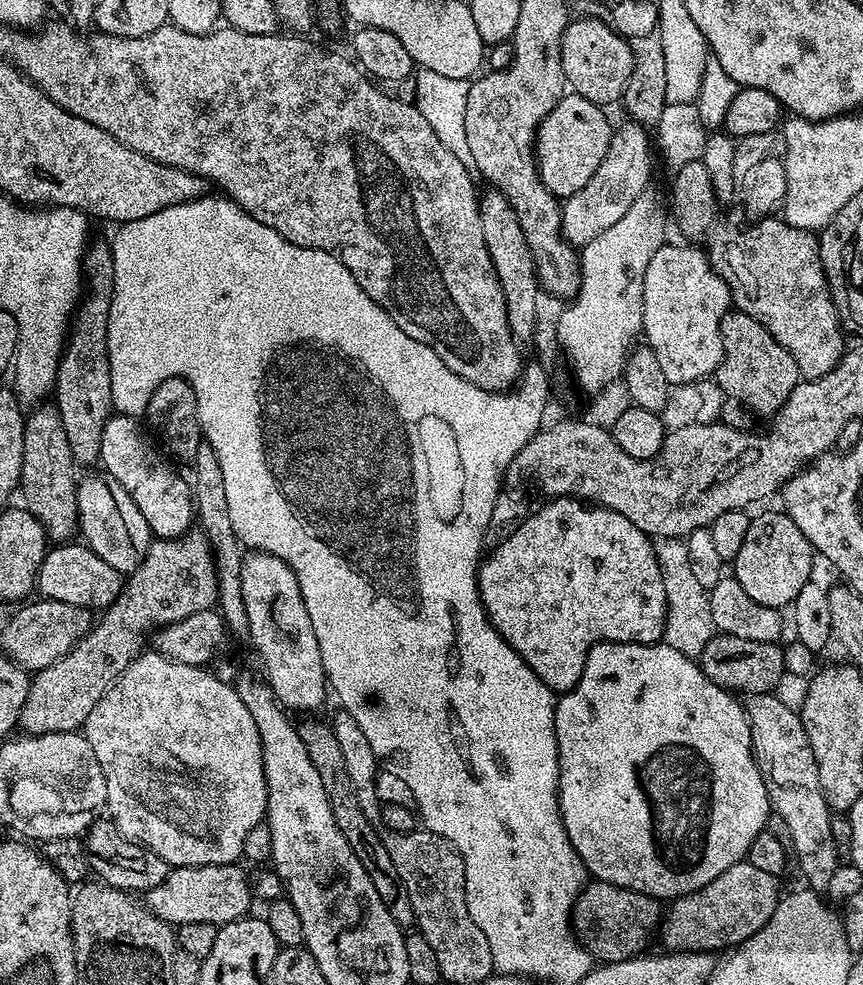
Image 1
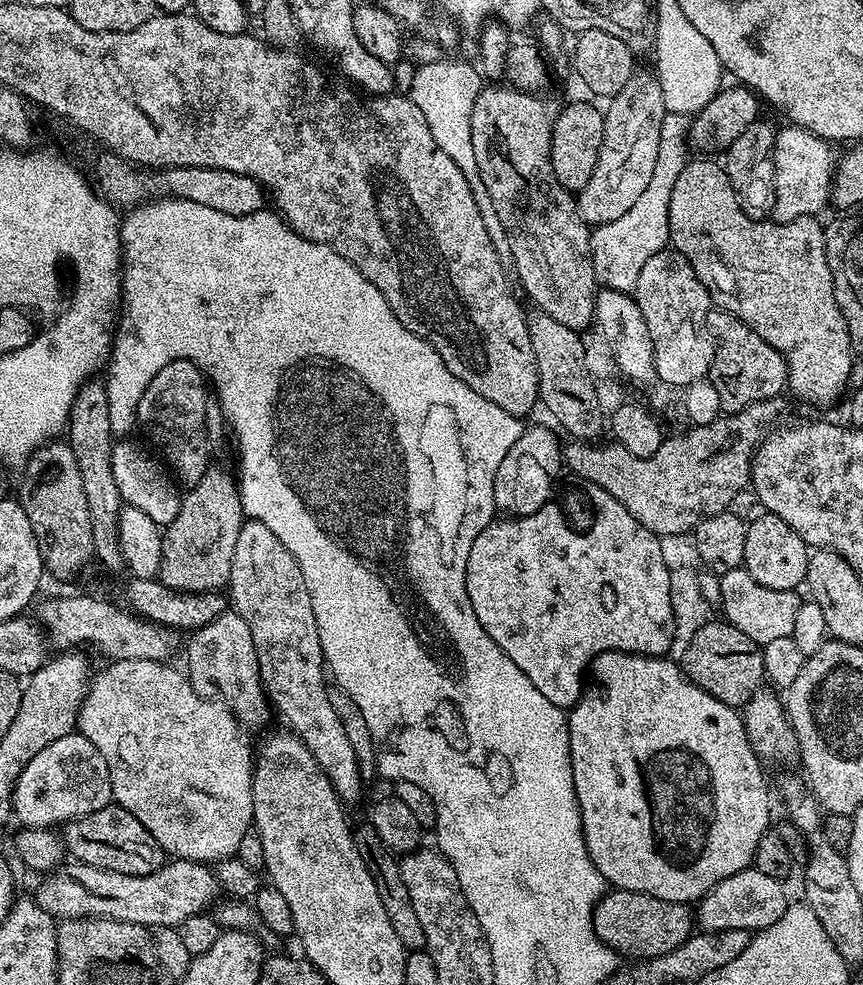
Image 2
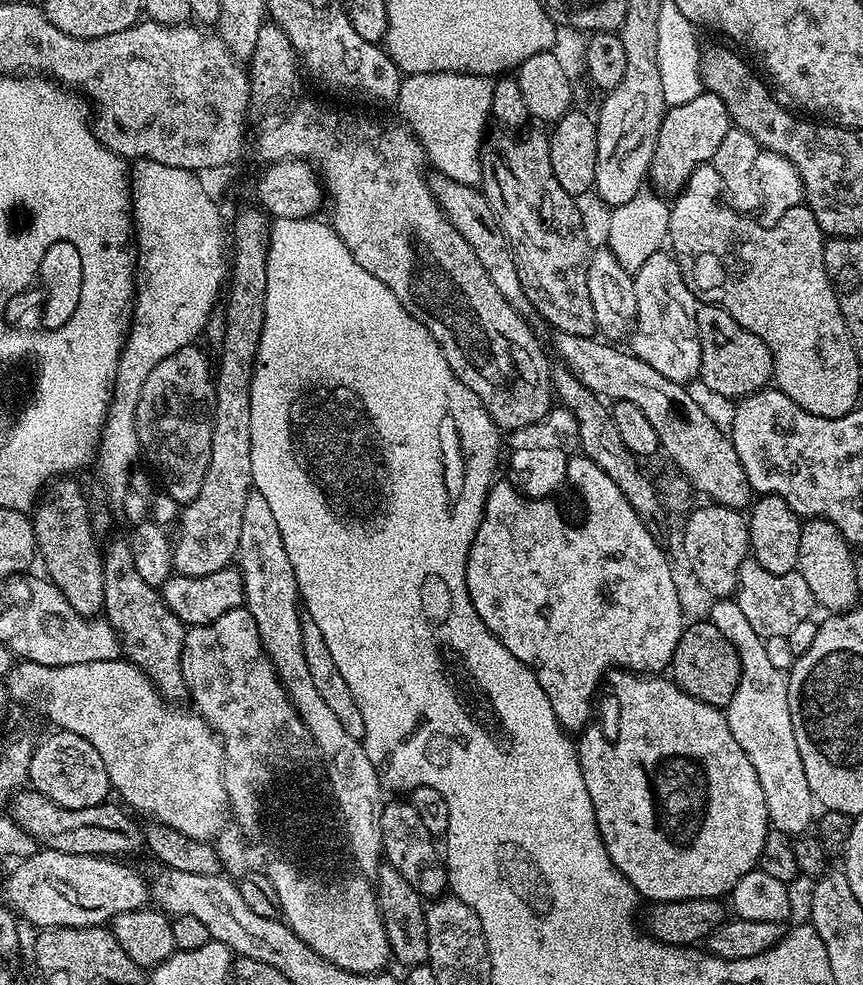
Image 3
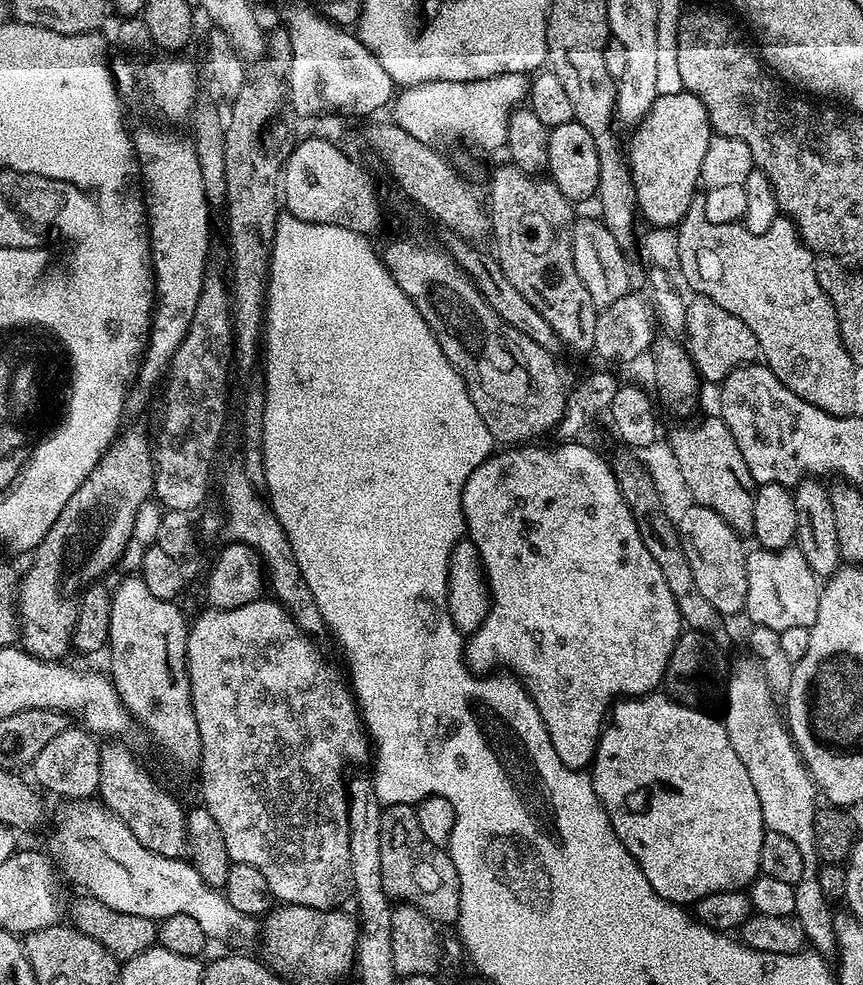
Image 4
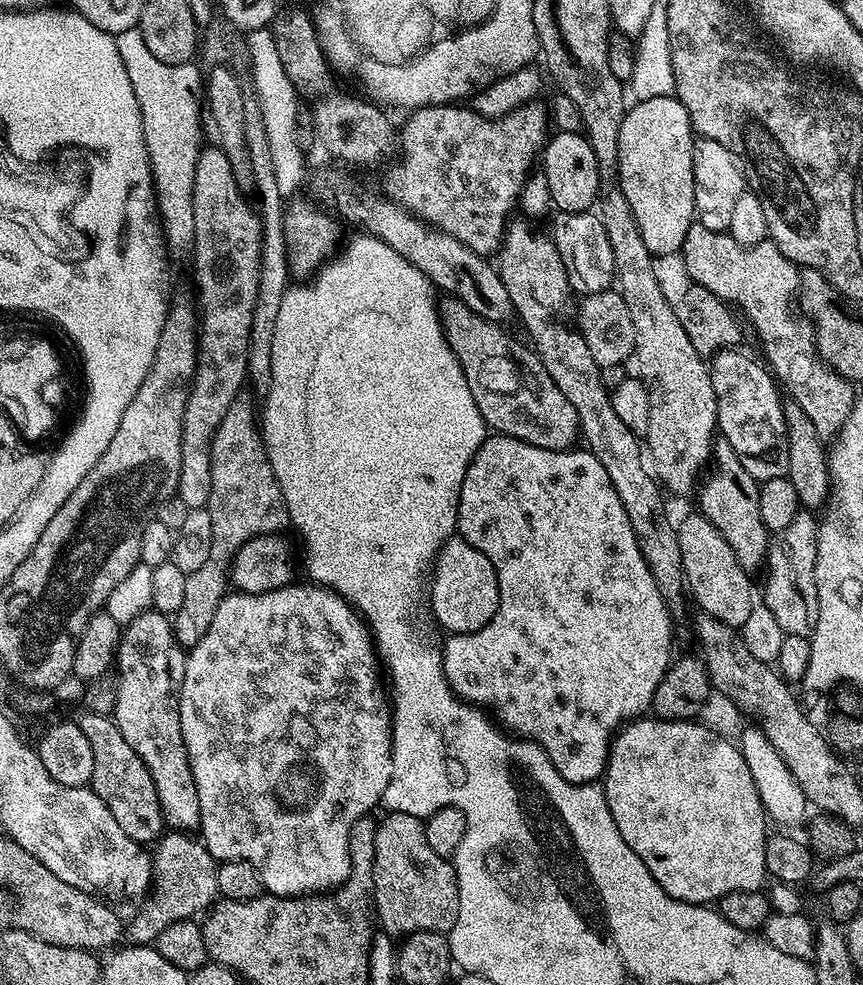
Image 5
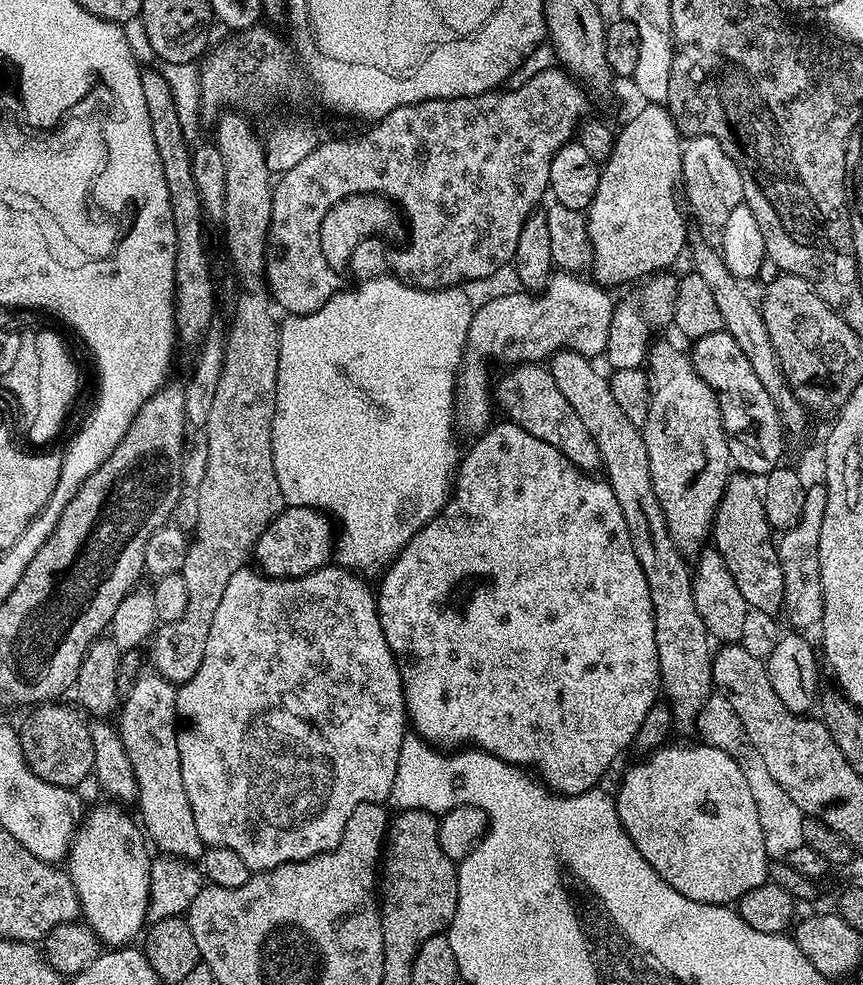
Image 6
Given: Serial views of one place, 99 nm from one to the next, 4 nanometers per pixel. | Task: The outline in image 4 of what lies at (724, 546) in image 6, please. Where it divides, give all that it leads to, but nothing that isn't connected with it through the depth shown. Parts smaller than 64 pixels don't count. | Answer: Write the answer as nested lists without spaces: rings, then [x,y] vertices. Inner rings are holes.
[[[712,414],[689,428],[676,428],[668,436],[672,447],[672,456],[676,459],[676,468],[680,471],[680,480],[688,487],[691,499],[697,504],[722,514],[726,522],[736,532],[751,533],[754,526],[754,498],[758,485],[746,470],[746,458],[730,434],[730,426],[719,415]]]

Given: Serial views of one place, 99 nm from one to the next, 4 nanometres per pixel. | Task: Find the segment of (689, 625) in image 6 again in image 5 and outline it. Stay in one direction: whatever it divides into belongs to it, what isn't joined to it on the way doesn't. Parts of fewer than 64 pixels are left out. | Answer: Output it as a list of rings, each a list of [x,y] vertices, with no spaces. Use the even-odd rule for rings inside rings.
[[[513,219],[504,231],[498,253],[498,271],[510,294],[515,315],[518,320],[520,316],[521,322],[528,327],[533,340],[531,343],[540,355],[542,366],[546,366],[546,374],[554,378],[554,386],[558,386],[558,390],[566,394],[566,402],[574,406],[580,423],[580,436],[588,443],[585,444],[587,451],[592,452],[594,458],[602,462],[606,474],[610,474],[610,482],[614,482],[614,490],[618,490],[618,498],[622,498],[626,518],[630,518],[630,526],[654,582],[665,604],[669,609],[676,610],[684,596],[686,600],[686,581],[676,529],[673,521],[668,521],[664,513],[664,500],[660,497],[661,485],[649,465],[648,468],[644,465],[645,453],[641,441],[618,419],[610,390],[602,382],[602,370],[598,362],[594,362],[594,354],[590,354],[586,338],[575,327],[568,328],[567,322],[560,320],[560,315],[574,299],[574,293],[556,243],[547,231],[539,232],[531,228],[536,226],[527,219],[519,219]]]

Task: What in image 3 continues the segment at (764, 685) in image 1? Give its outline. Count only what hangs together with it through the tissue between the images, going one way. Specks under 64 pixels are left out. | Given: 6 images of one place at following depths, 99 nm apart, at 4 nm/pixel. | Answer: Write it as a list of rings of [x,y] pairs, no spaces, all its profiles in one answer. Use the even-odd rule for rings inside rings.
[[[708,618],[697,619],[684,629],[674,650],[670,665],[670,679],[686,694],[724,710],[738,688],[740,664],[738,650]],[[672,672],[672,673],[671,673]]]

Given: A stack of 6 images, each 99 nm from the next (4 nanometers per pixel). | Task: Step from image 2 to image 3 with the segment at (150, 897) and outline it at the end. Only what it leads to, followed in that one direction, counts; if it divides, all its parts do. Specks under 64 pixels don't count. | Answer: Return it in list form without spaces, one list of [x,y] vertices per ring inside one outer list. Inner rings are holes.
[[[49,848],[38,850],[30,858],[19,861],[15,866],[16,869],[8,876],[8,881],[4,884],[4,896],[3,899],[6,901],[8,907],[21,921],[29,920],[30,923],[36,927],[36,930],[47,930],[49,928],[99,928],[107,925],[112,921],[116,915],[122,914],[124,911],[138,911],[143,909],[150,900],[150,884],[146,879],[143,880],[138,873],[132,868],[127,868],[127,863],[117,862],[112,858],[105,858],[103,856],[79,856],[78,854],[62,854],[61,852],[55,852]]]

